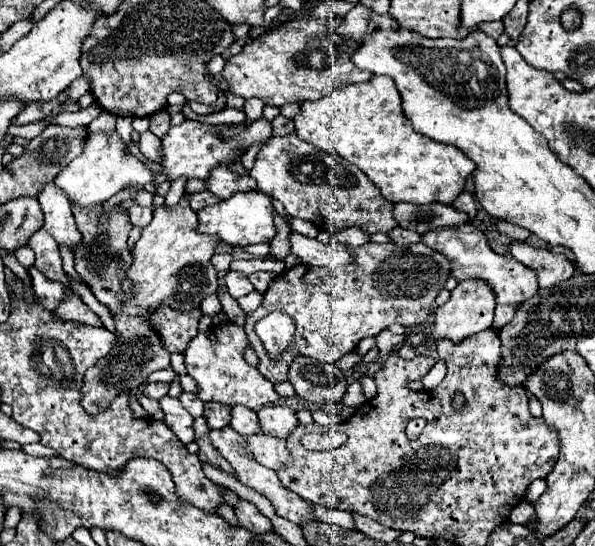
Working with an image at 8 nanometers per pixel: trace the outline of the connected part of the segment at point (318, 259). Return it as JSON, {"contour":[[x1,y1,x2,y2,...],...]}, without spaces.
{"contour":[[291,233,291,253,301,257,305,265,317,265,317,267,339,267,339,265,351,265,351,253,343,243,331,243,323,245,317,239,303,237,299,233]]}

